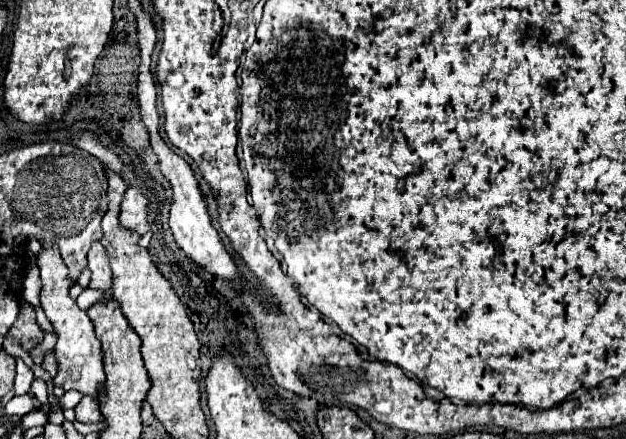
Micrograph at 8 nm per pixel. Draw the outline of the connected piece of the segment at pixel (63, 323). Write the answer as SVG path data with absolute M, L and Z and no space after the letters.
M42 246L36 266L40 268L40 278L42 278L42 290L40 290L40 306L46 312L48 320L52 322L58 342L54 346L54 354L58 360L58 376L54 380L54 394L60 398L68 390L78 390L84 396L90 396L98 402L100 398L100 388L106 384L106 374L104 374L104 360L102 360L102 346L100 340L94 334L94 326L86 310L80 310L76 300L70 296L70 288L74 286L70 272L60 256L60 246Z

